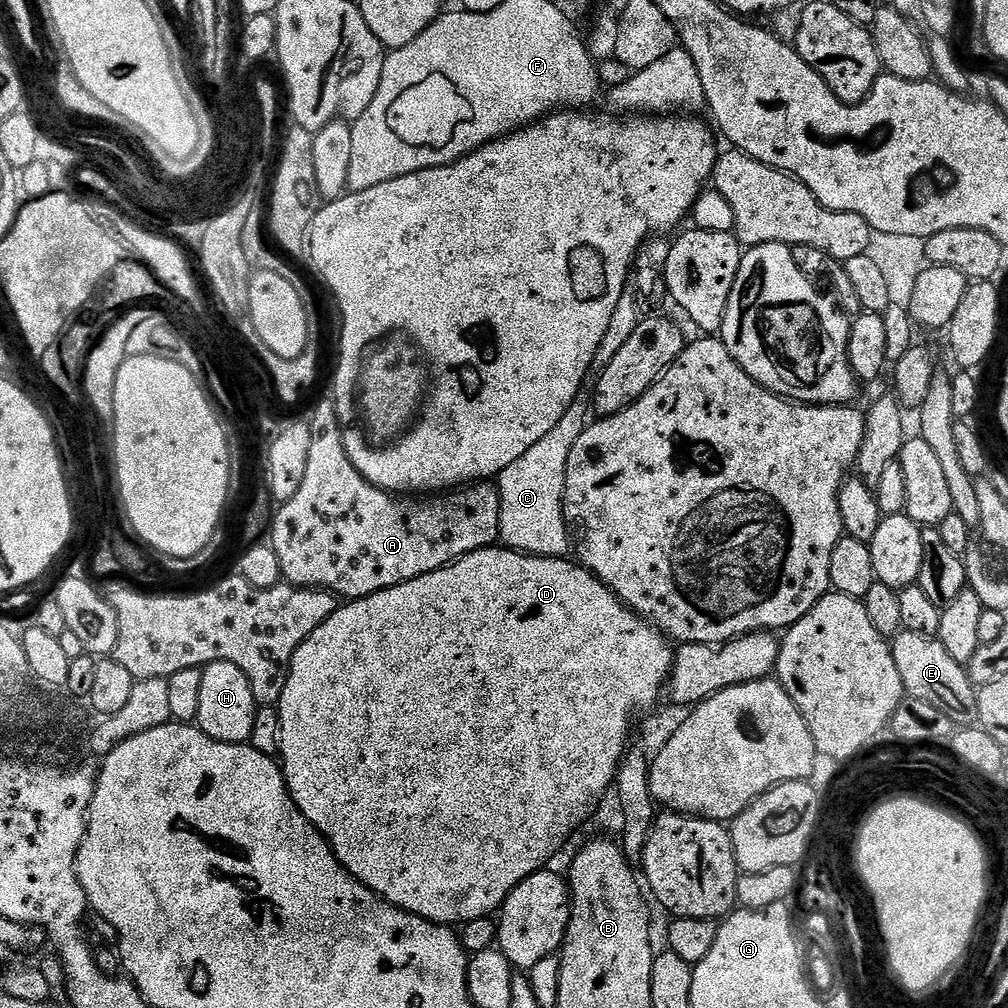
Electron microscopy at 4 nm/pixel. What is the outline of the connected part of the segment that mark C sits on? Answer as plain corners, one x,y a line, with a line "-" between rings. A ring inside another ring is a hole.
581,390
574,402
562,414
558,426
534,442
518,462
510,462
498,477
500,489
500,538
499,543
527,556
567,557
570,552
570,525
564,516
564,491
566,490
566,466
570,462
570,450
583,434
590,420
590,396

